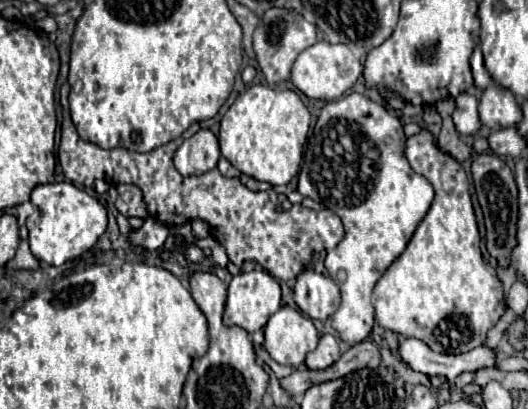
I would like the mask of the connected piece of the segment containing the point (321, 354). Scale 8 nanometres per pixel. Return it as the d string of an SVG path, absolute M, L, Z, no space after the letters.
M323 334L319 346L305 358L305 364L311 370L323 370L329 368L335 360L339 360L339 356L341 356L341 346L337 338L333 334Z

